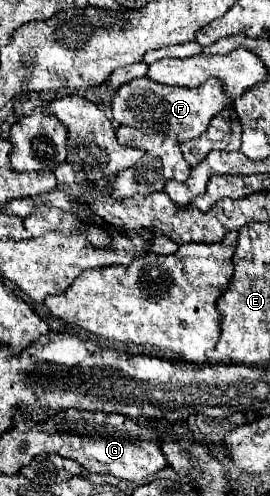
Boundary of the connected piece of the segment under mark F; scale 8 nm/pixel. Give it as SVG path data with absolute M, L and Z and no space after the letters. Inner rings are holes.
M143 76L117 88L111 98L111 114L117 124L157 132L173 130L179 142L187 142L201 136L209 126L211 118L229 106L231 102L229 98L225 98L225 92L221 90L221 84L215 78L209 78L199 88L179 88L179 86L171 88Z

